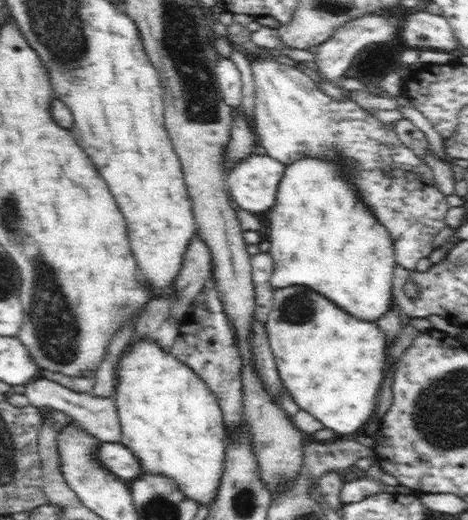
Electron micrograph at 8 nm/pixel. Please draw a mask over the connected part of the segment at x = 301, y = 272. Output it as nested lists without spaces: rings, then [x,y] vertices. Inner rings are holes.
[[[302,156],[301,159],[294,160],[292,164],[284,164],[285,171],[282,172],[280,184],[277,185],[276,200],[274,200],[273,207],[266,213],[268,215],[268,239],[270,239],[270,251],[275,262],[274,273],[271,274],[270,288],[282,289],[289,288],[292,285],[306,285],[307,288],[315,292],[322,292],[322,296],[326,299],[332,300],[340,309],[346,313],[350,313],[352,317],[358,317],[359,320],[366,321],[366,319],[378,319],[388,305],[392,304],[392,285],[396,280],[396,254],[395,249],[392,249],[392,238],[390,232],[378,219],[375,219],[374,212],[370,211],[366,203],[356,195],[354,187],[347,179],[346,173],[350,173],[350,165],[354,165],[354,160],[350,160],[350,156],[334,156],[333,159],[318,159],[318,156]]]

